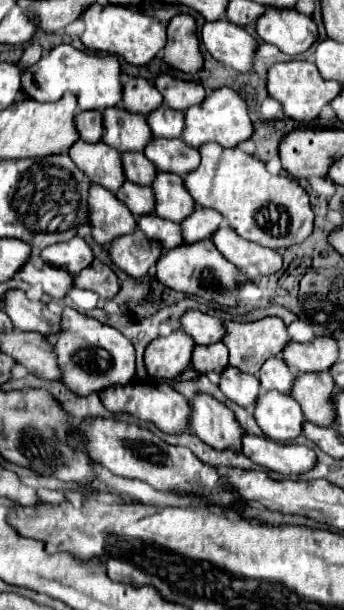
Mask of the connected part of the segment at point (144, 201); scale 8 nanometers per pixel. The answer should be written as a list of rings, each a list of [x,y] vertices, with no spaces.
[[[126,181],[126,183],[120,187],[120,191],[116,193],[116,197],[126,203],[126,207],[134,213],[136,219],[140,219],[142,215],[154,213],[156,201],[154,201],[154,193],[152,193],[150,187],[132,185],[130,181]]]

